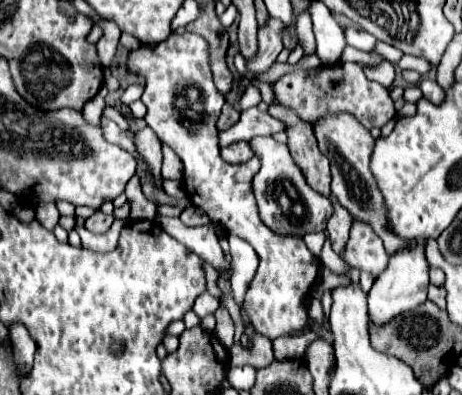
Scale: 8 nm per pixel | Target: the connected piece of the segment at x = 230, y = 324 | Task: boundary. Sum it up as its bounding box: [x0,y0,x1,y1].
[214,305,234,348]

